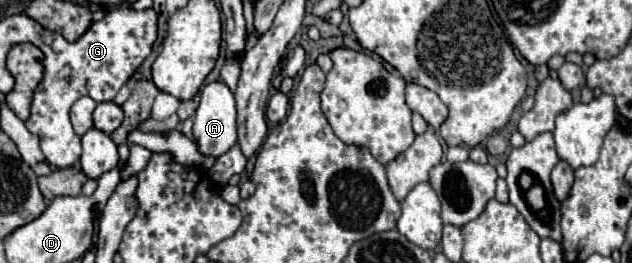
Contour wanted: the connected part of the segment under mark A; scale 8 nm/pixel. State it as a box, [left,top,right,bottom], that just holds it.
[193,82,237,156]

